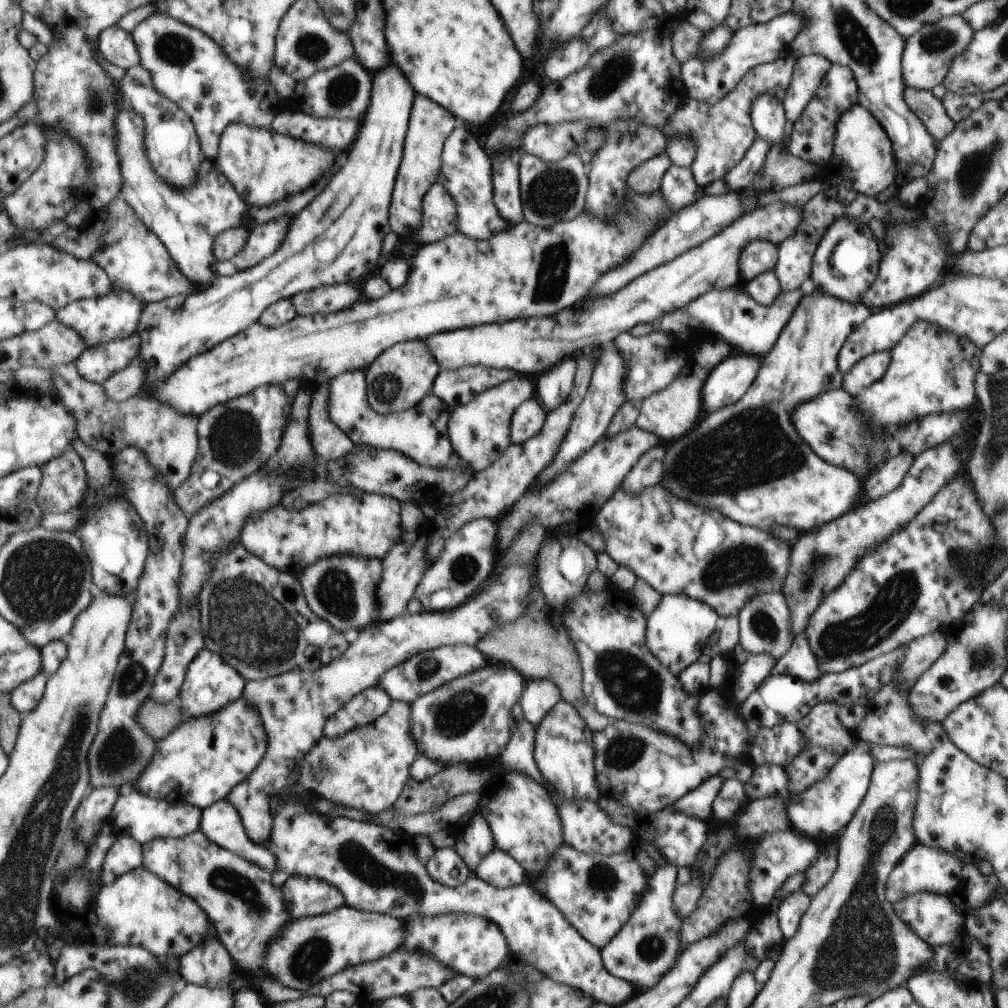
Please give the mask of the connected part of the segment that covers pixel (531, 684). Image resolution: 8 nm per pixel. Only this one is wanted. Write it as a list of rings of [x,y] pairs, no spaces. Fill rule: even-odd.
[[[530,679],[523,689],[519,704],[524,718],[535,727],[550,712],[550,708],[560,700],[558,686],[555,686],[551,680]]]

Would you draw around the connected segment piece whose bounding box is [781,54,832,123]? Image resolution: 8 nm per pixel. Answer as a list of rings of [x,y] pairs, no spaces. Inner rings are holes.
[[[810,54],[795,60],[791,78],[782,100],[787,120],[794,123],[802,116],[803,109],[818,90],[822,78],[831,66],[823,55]]]

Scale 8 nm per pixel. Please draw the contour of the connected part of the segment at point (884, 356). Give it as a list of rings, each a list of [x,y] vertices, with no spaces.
[[[890,351],[874,352],[861,358],[846,373],[842,373],[842,389],[852,397],[861,394],[883,376],[891,359]]]

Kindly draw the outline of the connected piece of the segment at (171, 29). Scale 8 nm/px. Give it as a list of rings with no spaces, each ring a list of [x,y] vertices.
[[[153,13],[131,32],[134,34],[141,54],[140,64],[151,71],[155,90],[170,98],[177,106],[190,114],[202,142],[205,158],[217,162],[220,142],[223,133],[229,126],[243,123],[252,127],[271,128],[275,115],[282,112],[280,94],[270,78],[260,81],[258,78],[252,77],[251,73],[231,60],[222,46],[219,46],[219,43],[215,42],[215,39],[204,30],[189,26],[187,22],[181,22],[171,15]]]

